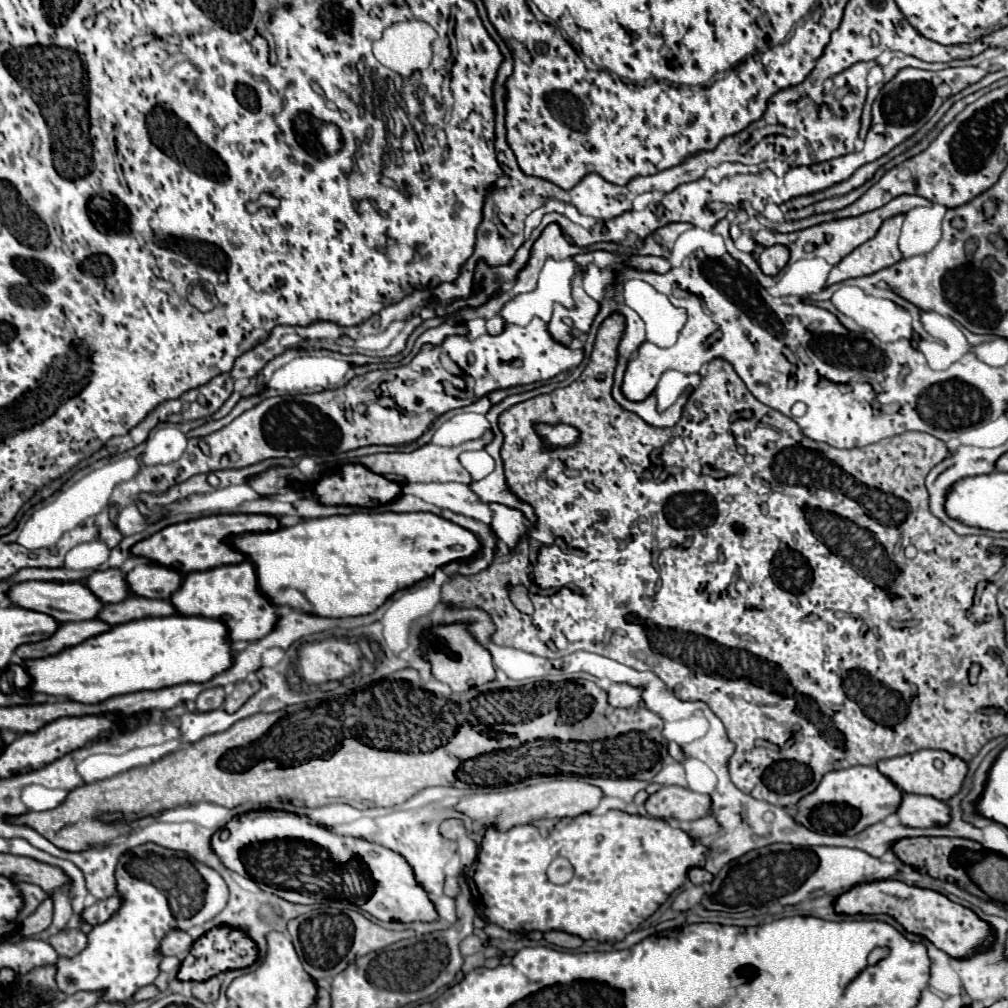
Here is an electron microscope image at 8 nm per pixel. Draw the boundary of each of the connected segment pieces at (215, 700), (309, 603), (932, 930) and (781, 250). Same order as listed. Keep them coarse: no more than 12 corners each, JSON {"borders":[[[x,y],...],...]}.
{"borders":[[[222,687],[206,689],[196,699],[196,711],[208,713],[224,703]],[[434,513],[232,537],[274,605],[374,613],[480,539]],[[896,879],[854,885],[834,911],[892,915],[950,957],[994,941],[938,891]],[[784,245],[766,247],[760,255],[764,275],[778,275],[788,263]]]}

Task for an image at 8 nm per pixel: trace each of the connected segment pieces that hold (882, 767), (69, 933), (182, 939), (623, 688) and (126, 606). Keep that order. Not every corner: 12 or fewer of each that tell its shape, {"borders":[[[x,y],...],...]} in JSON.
{"borders":[[[922,749],[882,759],[878,771],[898,789],[948,801],[966,763]],[[80,929],[48,937],[60,957],[74,957],[88,945]],[[170,931],[160,953],[184,957],[192,947],[190,935]],[[610,685],[608,703],[612,707],[640,705],[640,689]],[[128,597],[104,605],[98,617],[120,625],[174,615],[170,601]]]}

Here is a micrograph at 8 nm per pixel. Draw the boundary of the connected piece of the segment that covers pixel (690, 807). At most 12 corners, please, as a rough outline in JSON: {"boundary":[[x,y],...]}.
{"boundary":[[668,785],[644,803],[650,817],[694,821],[710,797]]}

